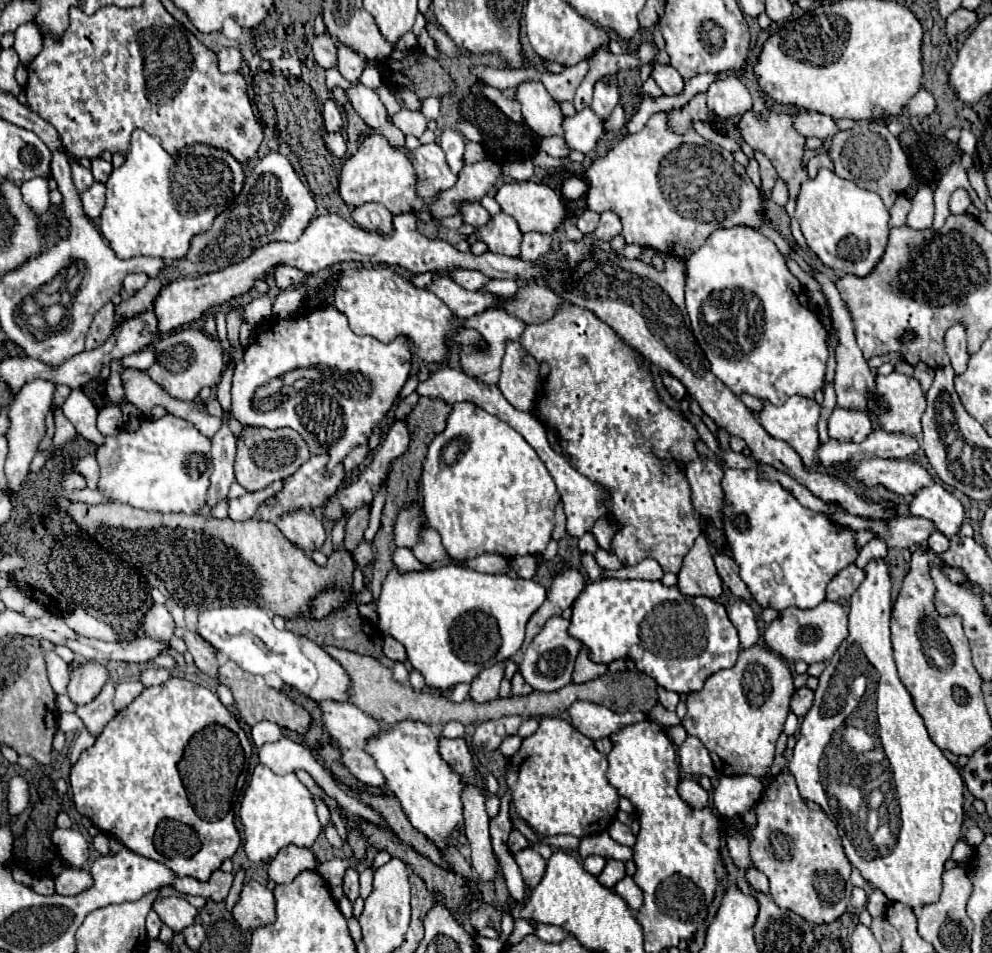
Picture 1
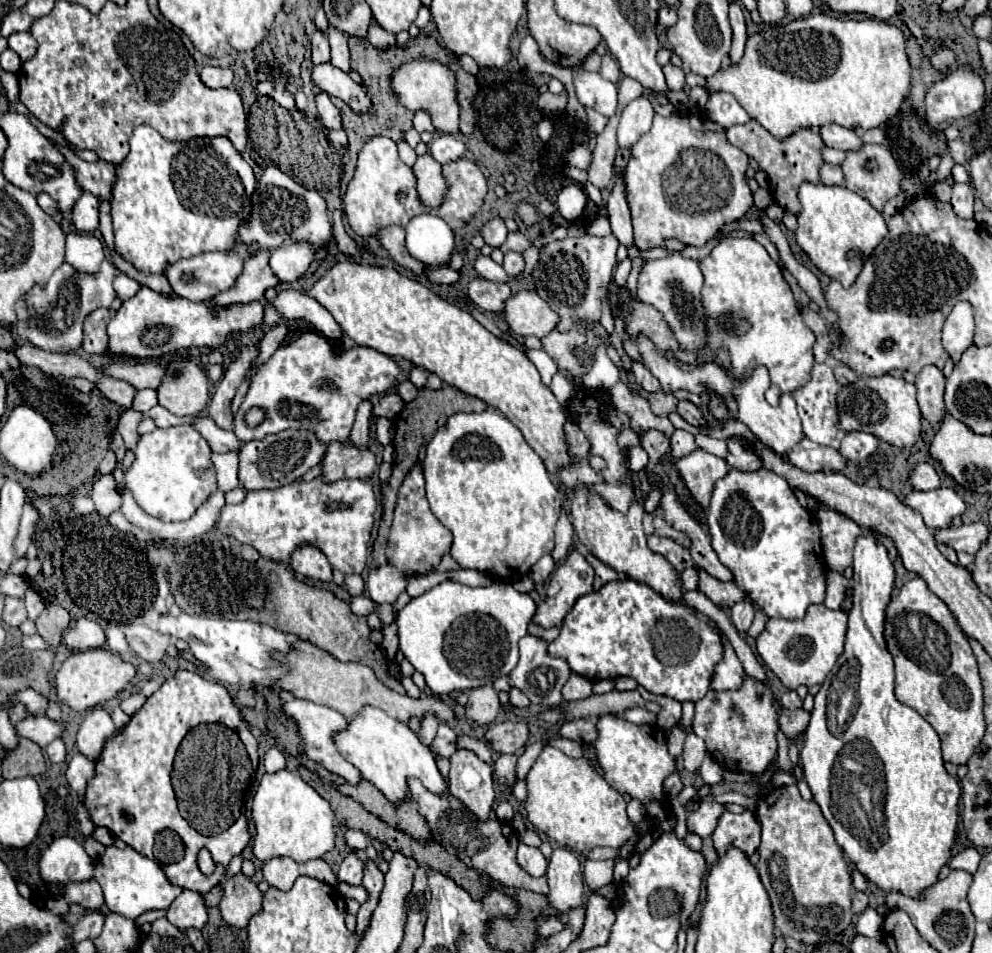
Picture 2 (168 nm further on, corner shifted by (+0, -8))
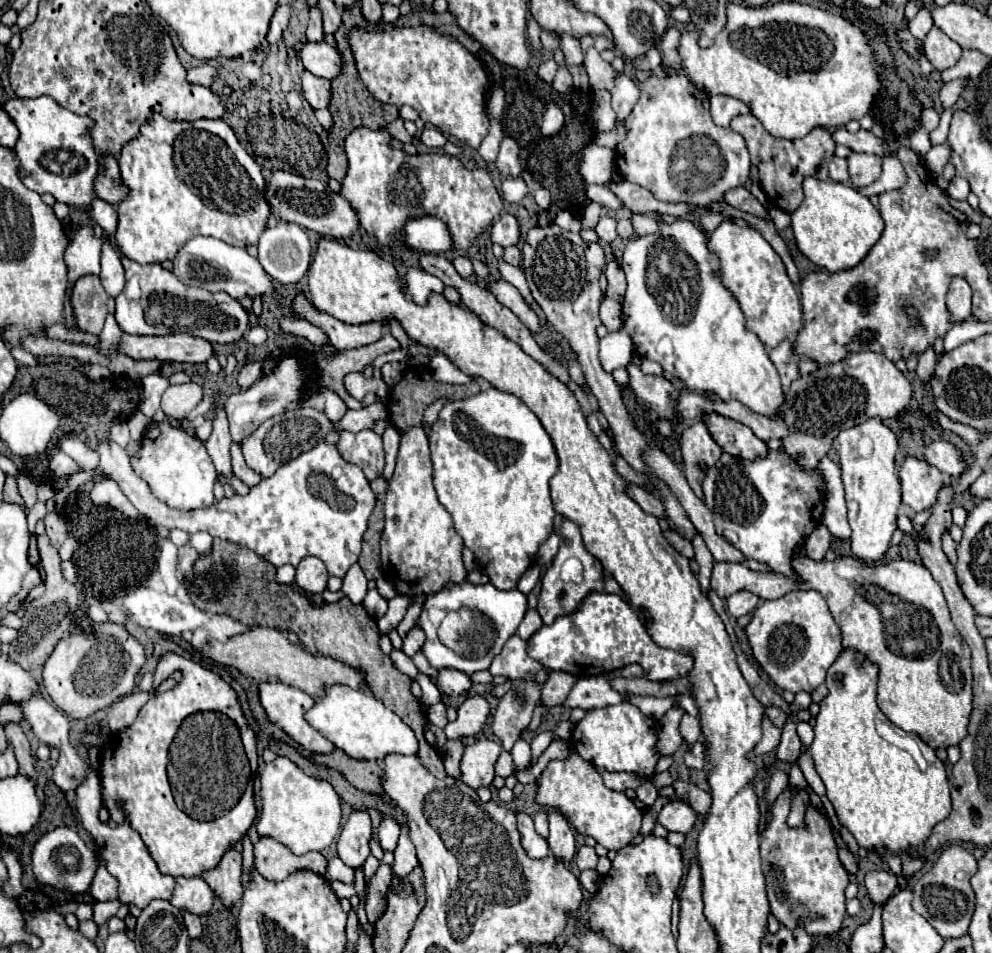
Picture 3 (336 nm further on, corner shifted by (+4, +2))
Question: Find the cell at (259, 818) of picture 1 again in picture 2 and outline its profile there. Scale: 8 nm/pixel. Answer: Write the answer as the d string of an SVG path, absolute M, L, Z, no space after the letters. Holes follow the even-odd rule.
M290 770L262 776L252 802L252 820L256 824L254 856L262 862L274 856L290 856L296 862L306 862L312 858L322 858L334 848L336 816L330 804Z

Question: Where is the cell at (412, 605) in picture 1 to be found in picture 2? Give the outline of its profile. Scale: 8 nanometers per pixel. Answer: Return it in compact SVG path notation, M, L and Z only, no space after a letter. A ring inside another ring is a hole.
M448 580L448 582L442 582L442 584L434 586L432 590L428 590L426 594L422 594L420 598L412 598L412 600L396 614L398 636L400 636L400 650L402 650L404 656L410 660L410 664L412 664L418 672L422 672L422 674L426 676L426 684L428 684L428 688L430 688L436 696L448 694L448 692L452 692L452 690L460 690L460 692L462 692L462 690L472 690L472 688L480 688L480 686L490 686L496 678L506 676L506 674L512 670L512 666L516 666L516 662L518 662L518 640L528 634L526 628L528 628L528 622L532 620L534 612L536 612L534 600L532 600L528 594L516 592L510 584L494 582L494 584L486 586L486 588L470 588L470 586L464 586L464 584L460 584L460 582L450 582L450 580Z

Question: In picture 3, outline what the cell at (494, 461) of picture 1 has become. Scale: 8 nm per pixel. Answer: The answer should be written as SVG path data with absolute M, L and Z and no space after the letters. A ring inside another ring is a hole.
M488 388L466 400L448 402L432 424L428 440L438 502L452 516L454 530L462 536L464 546L474 552L476 564L490 576L490 582L496 588L516 588L518 578L532 564L542 542L552 534L556 512L550 500L548 480L558 470L558 456L550 436L520 398Z

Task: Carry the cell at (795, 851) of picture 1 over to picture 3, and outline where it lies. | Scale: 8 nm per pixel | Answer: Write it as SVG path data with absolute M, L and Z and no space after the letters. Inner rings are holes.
M784 788L770 808L772 818L760 838L760 858L770 914L786 928L802 926L812 936L834 934L840 930L846 916L844 890L850 882L850 874L838 858L838 846L826 814L816 806L808 806L804 824L800 828L790 828L786 824L790 806L792 790Z

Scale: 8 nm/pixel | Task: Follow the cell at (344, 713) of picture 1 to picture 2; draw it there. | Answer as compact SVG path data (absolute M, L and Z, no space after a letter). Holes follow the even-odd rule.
M284 694L280 698L282 698L282 712L286 714L288 720L292 720L296 724L296 730L302 738L302 752L310 760L322 764L326 770L342 776L346 782L360 782L360 778L362 778L360 772L348 760L344 760L340 756L340 752L336 750L336 746L332 742L332 734L346 726L346 718L340 712L336 712L328 706L320 706L320 704L314 704L314 702L308 702L308 700L298 700L298 698L292 698L288 694Z

